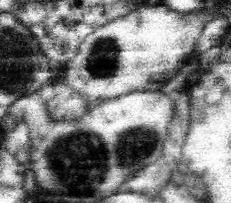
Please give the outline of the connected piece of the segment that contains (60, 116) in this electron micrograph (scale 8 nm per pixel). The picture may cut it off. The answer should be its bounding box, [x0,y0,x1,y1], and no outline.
[44,81,87,123]

